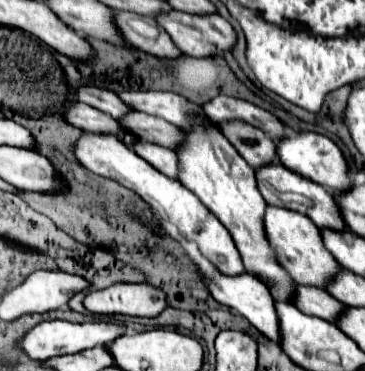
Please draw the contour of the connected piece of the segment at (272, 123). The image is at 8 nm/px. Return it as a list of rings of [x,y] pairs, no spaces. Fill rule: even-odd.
[[[218,95],[212,101],[204,103],[202,109],[204,109],[206,117],[210,117],[212,123],[220,123],[226,119],[242,119],[242,121],[248,121],[250,125],[262,129],[264,133],[268,133],[274,141],[282,139],[282,135],[284,135],[284,125],[280,123],[280,119],[276,119],[272,113],[268,113],[262,107],[256,107],[254,103],[248,103],[244,99]]]

